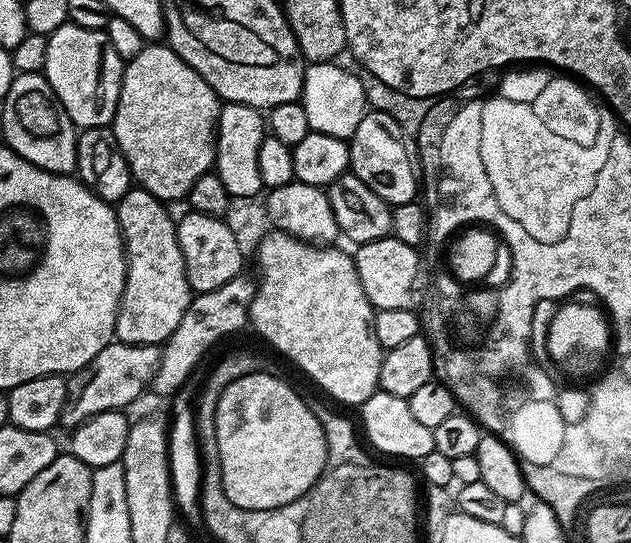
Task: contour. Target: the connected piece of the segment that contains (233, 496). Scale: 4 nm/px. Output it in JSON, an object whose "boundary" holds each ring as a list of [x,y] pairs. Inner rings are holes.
{"boundary":[[[265,370],[253,372],[244,378],[236,378],[236,382],[229,384],[224,390],[224,394],[220,394],[220,402],[216,406],[216,442],[220,450],[220,470],[222,471],[224,494],[228,498],[228,502],[232,502],[244,510],[272,510],[300,498],[318,481],[326,465],[326,435],[322,424],[310,409],[309,403],[306,400],[302,401],[301,394],[292,385],[285,384],[280,377],[273,376],[272,373],[265,372]]]}

